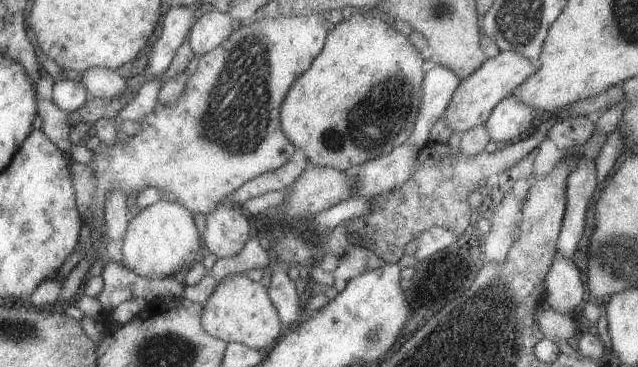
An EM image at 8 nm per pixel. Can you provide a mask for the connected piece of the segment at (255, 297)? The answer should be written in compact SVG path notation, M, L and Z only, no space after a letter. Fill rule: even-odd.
M228 274L217 283L212 294L202 304L200 324L206 334L227 343L242 343L254 350L273 346L285 332L276 308L261 283L245 274Z

